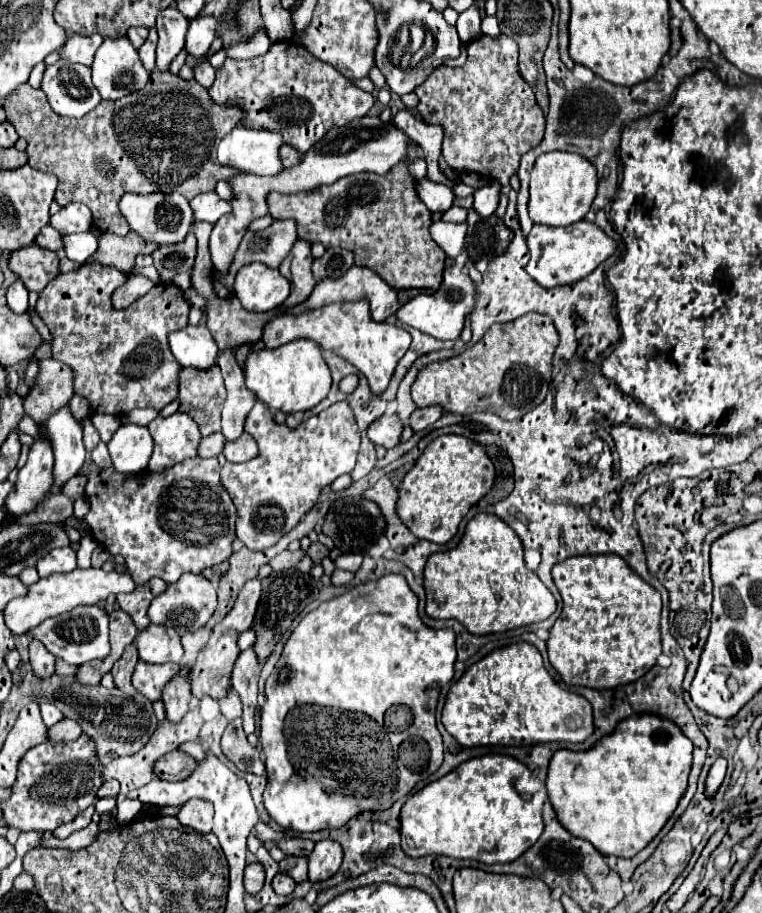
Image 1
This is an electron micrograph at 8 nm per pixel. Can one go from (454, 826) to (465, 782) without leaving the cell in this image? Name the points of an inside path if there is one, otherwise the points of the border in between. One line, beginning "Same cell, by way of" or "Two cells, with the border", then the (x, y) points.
Same cell, by way of (446, 803)

